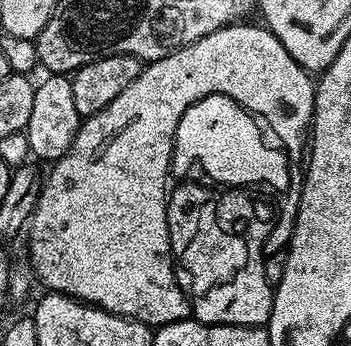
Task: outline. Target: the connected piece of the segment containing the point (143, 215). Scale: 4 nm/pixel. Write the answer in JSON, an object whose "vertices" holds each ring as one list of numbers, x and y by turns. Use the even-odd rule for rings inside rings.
{"vertices":[[237,21,227,27,218,28,214,33,210,33,206,37,202,37,158,61,147,64,141,70,140,75,134,77,134,81,130,81,130,85,126,85,126,89,122,89,122,93,118,93,118,97,114,97,114,101,110,101,110,105,106,105,106,109,87,116,81,122,70,149,62,158,51,164,52,172,49,173,48,180,45,178,39,188,36,210,31,215,31,220,26,227,28,255,32,258,33,268,31,267,31,270,39,282,41,279,48,286,47,290,49,292,58,295,71,295,73,299,78,300,82,297,92,297,92,303,95,299,102,299,104,303,110,303,110,305,116,303,118,309,124,309,125,317,137,319,139,323,145,323,147,327,153,329,159,329,189,318,190,299,182,286,181,280,180,283,176,280,178,271,174,266,170,229,167,225,172,146,178,129,178,121,182,121,182,113,186,113,188,106,194,105,197,96,203,96,206,93,227,92,229,95,235,96,235,99,239,100,241,105,246,105,247,108,253,108,256,112,259,112,260,117,266,118,270,121,272,127,276,127,280,134,286,136,289,146,297,148,301,152,305,150,306,136,312,126,312,114,314,113,314,101,316,100,316,83,313,76,302,65,298,65,298,61,294,61,294,57,290,57,290,53,286,53,282,41,278,41,278,37,274,37,274,33,268,30,267,26,259,26,251,27,248,21]]}

